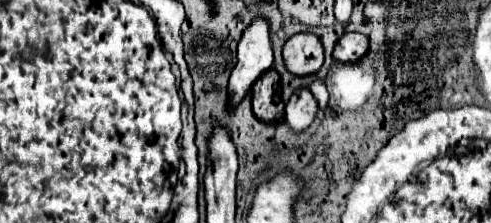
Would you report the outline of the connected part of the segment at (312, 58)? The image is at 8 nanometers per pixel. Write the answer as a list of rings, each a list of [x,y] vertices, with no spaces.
[[[301,32],[301,34],[291,36],[285,42],[283,56],[285,56],[287,68],[293,74],[297,74],[297,76],[313,74],[323,64],[323,44],[315,34]]]

